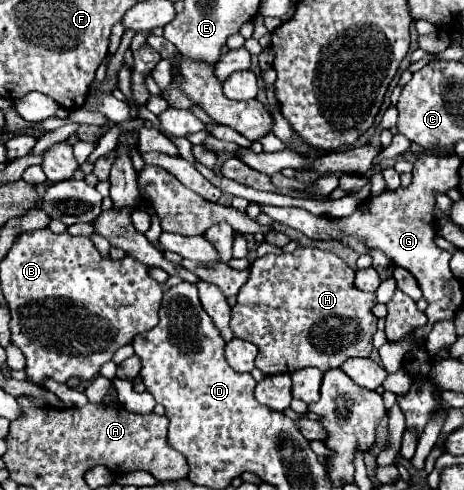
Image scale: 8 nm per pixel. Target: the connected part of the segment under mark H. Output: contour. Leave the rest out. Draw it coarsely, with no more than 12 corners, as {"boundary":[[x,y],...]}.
{"boundary":[[317,247],[255,259],[231,329],[265,375],[369,357],[375,293]]}

